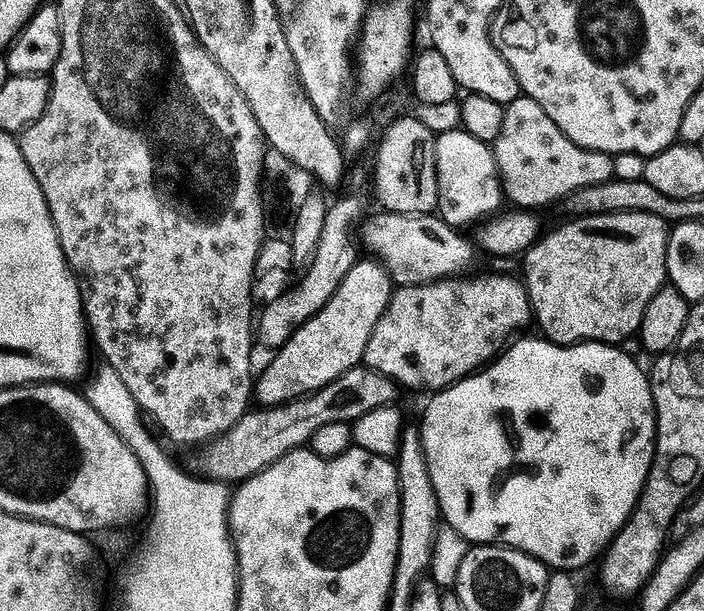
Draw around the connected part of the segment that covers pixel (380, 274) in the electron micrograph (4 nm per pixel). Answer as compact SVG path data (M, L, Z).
M357 259L342 286L338 286L338 294L334 294L334 298L330 298L328 305L317 316L307 320L284 343L284 347L273 355L276 357L272 365L261 376L259 373L254 384L257 405L271 409L289 404L330 386L330 382L342 378L342 374L363 365L366 346L370 345L375 327L386 314L394 293L391 274L379 259L367 259Z

